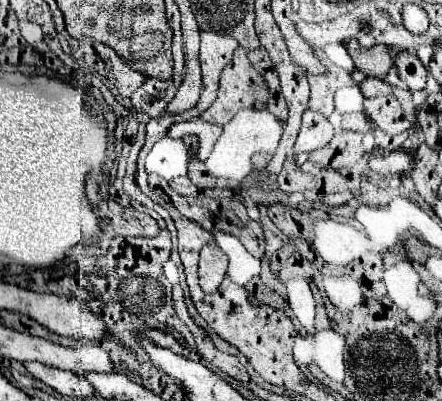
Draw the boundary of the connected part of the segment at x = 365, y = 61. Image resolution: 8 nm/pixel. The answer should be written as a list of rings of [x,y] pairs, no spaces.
[[[350,39],[346,43],[346,49],[354,61],[354,67],[358,71],[362,71],[364,75],[384,79],[386,73],[390,71],[390,67],[394,65],[390,49],[386,45],[374,45],[374,47],[366,49],[366,47],[360,47],[356,39]]]

